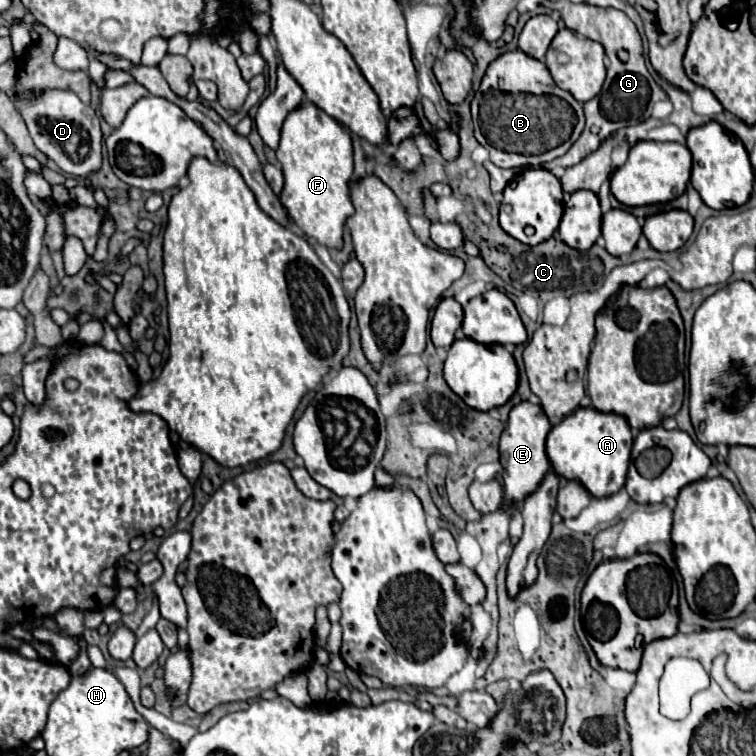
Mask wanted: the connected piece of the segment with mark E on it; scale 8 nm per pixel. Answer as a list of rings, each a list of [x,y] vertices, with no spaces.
[[[520,401],[510,409],[508,423],[500,439],[500,463],[504,467],[504,499],[508,503],[520,503],[520,499],[524,499],[528,491],[534,491],[536,483],[540,483],[540,479],[544,479],[544,475],[552,469],[546,455],[546,435],[550,427],[552,425],[542,405]]]

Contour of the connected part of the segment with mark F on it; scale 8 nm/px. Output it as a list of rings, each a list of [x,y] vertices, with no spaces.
[[[302,103],[300,109],[292,111],[282,127],[282,141],[276,149],[276,157],[284,171],[284,189],[280,193],[280,203],[286,207],[288,221],[294,223],[306,237],[316,239],[328,249],[342,249],[342,231],[346,219],[354,213],[350,203],[350,179],[352,179],[352,141],[350,133],[322,109],[310,103]]]

